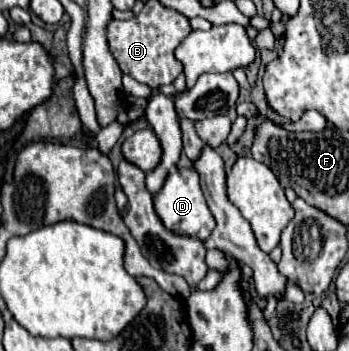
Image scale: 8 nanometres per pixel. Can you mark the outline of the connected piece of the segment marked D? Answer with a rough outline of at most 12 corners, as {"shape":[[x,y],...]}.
{"shape":[[175,169],[153,199],[163,225],[205,241],[215,219],[195,169]]}

